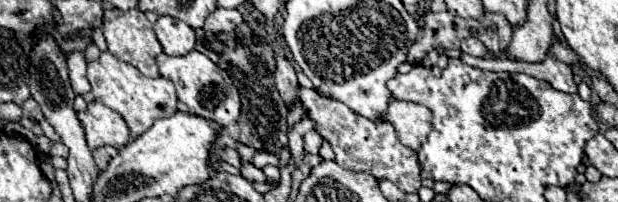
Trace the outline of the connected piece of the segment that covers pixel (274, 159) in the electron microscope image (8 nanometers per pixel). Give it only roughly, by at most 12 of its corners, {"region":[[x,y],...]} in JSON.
{"region":[[258,153],[254,164],[258,168],[271,164],[280,167],[276,154]]}

